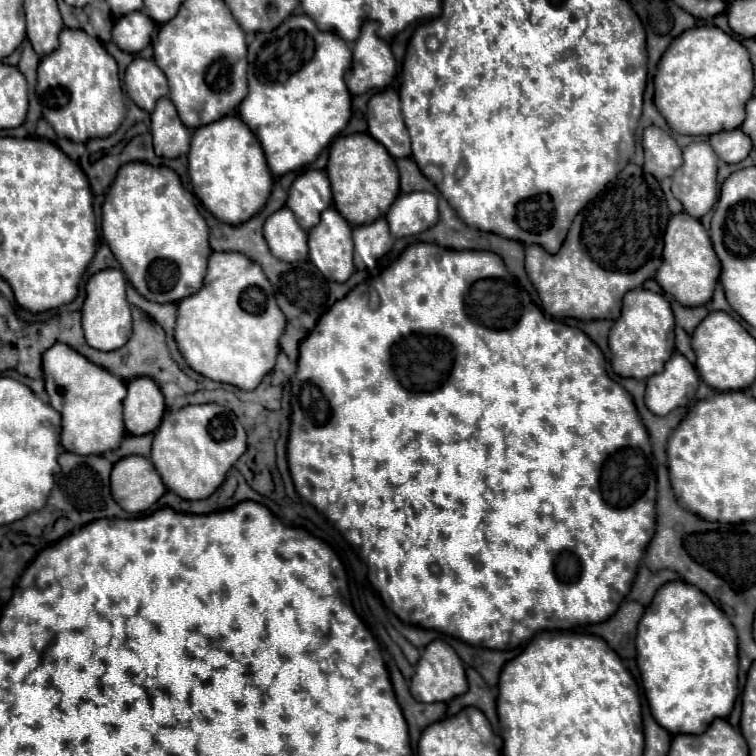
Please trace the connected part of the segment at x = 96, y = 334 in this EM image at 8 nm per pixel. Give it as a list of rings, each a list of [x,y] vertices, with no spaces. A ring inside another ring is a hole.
[[[105,269],[87,281],[87,299],[83,303],[83,331],[93,349],[115,351],[121,349],[131,337],[131,305],[127,303],[127,281],[123,271]]]

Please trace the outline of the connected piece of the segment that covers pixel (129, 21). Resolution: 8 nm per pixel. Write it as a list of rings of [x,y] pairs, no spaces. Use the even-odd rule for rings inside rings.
[[[135,11],[129,13],[127,17],[117,19],[113,27],[113,41],[117,43],[119,49],[135,55],[149,45],[153,29],[155,23],[143,11]]]

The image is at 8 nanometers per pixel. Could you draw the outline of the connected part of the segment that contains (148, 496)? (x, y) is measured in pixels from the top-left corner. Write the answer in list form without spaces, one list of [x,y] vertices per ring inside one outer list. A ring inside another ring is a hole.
[[[123,457],[111,473],[111,493],[115,493],[115,501],[119,501],[119,505],[129,513],[147,511],[165,491],[167,487],[159,473],[145,457]]]

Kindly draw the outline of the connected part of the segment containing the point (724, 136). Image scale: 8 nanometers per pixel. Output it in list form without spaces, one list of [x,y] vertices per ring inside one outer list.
[[[741,129],[715,133],[709,137],[709,143],[715,149],[715,153],[719,155],[719,159],[725,163],[739,163],[753,149],[751,139]]]

